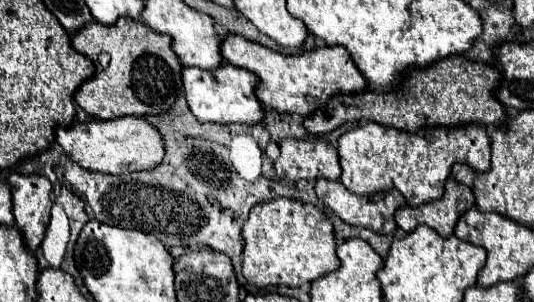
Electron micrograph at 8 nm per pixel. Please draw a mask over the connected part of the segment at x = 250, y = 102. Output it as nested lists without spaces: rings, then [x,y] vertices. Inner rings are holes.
[[[221,64],[215,70],[187,68],[183,66],[183,90],[189,110],[199,122],[217,122],[217,124],[257,124],[263,120],[263,104],[255,96],[257,78],[253,72],[233,64]]]

